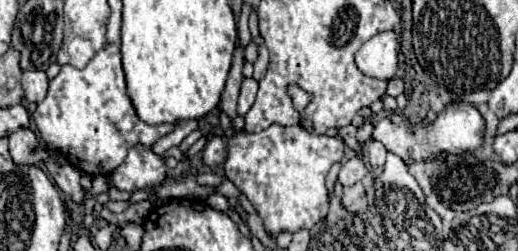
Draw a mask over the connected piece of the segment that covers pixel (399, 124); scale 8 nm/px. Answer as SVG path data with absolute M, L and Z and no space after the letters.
M454 103L442 115L438 115L428 127L418 125L416 129L408 125L400 113L390 113L380 121L374 121L372 139L380 141L388 151L394 151L396 155L400 155L404 163L410 163L410 161L426 161L442 153L466 153L482 145L482 135L484 135L482 115L468 103Z

